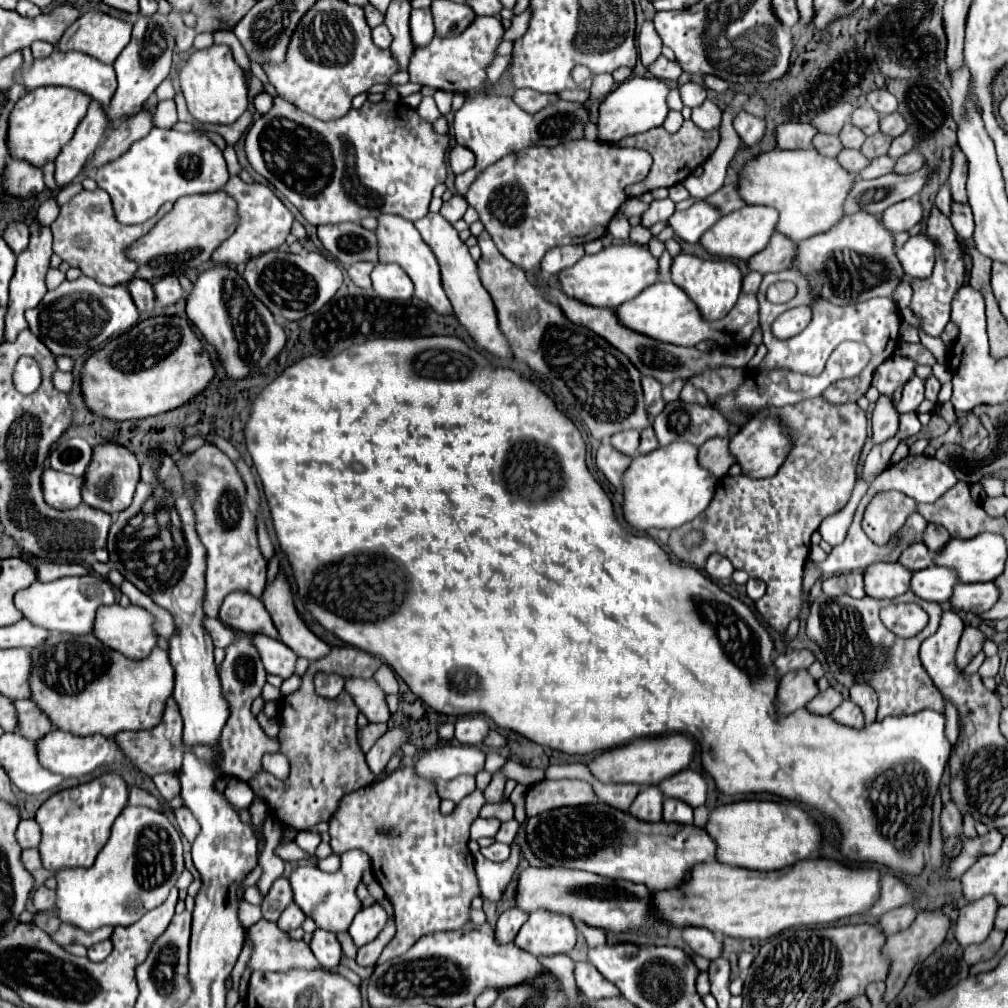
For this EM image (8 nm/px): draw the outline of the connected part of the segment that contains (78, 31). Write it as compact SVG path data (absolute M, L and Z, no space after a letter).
M90 10L66 28L56 48L60 52L76 50L92 54L92 58L100 62L114 64L118 54L130 42L130 32L132 24L112 18L100 10Z

